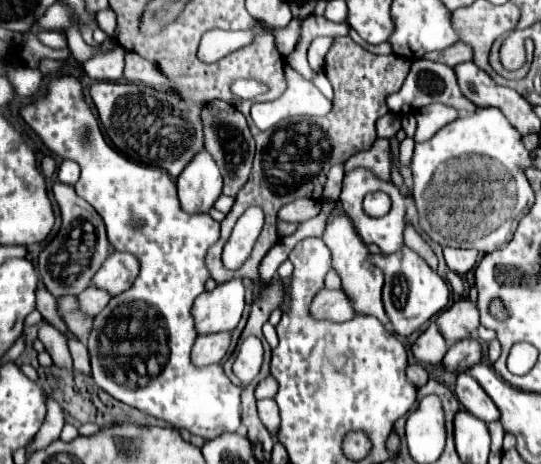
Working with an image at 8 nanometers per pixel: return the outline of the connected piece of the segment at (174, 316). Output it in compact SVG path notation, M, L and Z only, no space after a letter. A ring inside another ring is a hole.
M55 78L39 102L29 102L21 108L21 116L39 134L49 150L81 166L81 178L75 184L77 194L87 200L103 218L111 246L115 250L135 254L141 262L141 272L135 284L123 294L111 298L111 302L95 316L87 342L93 368L91 376L95 384L115 400L165 420L173 428L185 428L201 438L211 440L225 432L237 432L241 426L241 388L231 384L221 362L201 368L191 362L191 346L197 338L191 310L195 298L205 290L205 282L209 278L205 256L207 250L219 240L219 222L215 222L209 214L187 214L179 204L175 180L167 174L167 170L135 164L107 146L95 116L83 100L81 84L75 78Z

